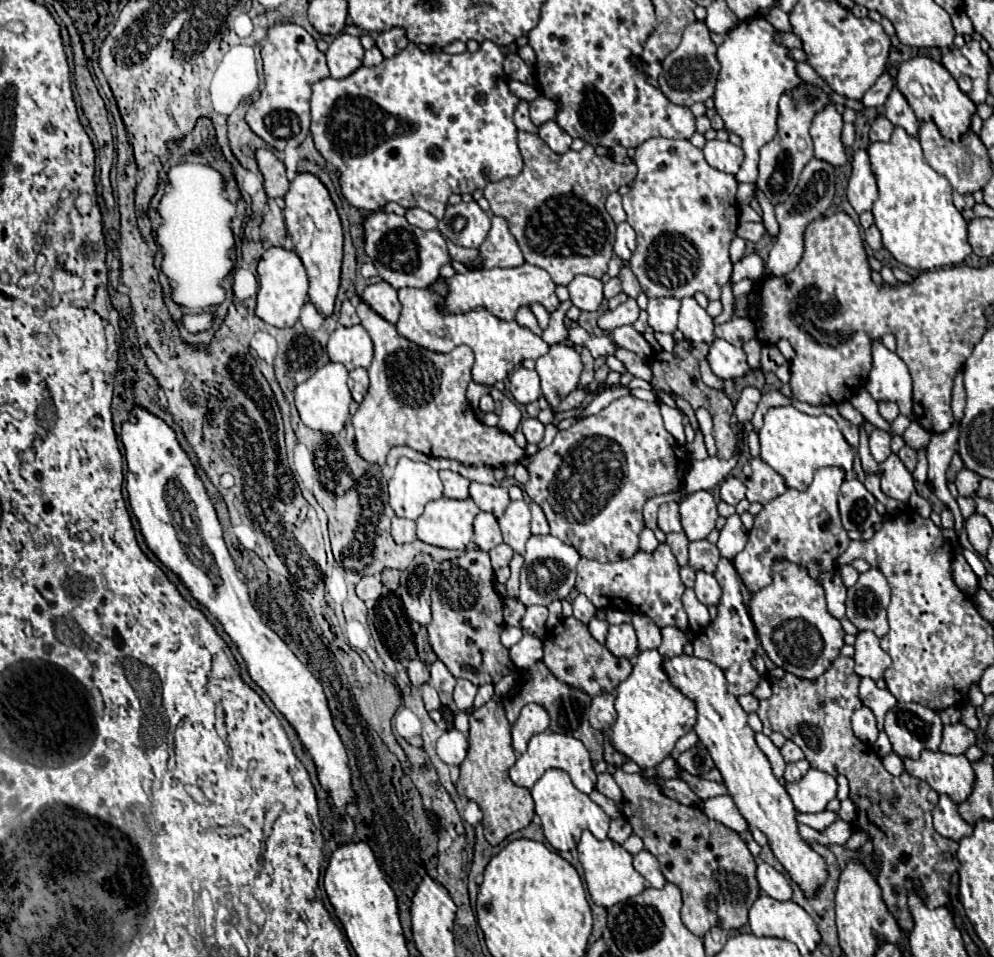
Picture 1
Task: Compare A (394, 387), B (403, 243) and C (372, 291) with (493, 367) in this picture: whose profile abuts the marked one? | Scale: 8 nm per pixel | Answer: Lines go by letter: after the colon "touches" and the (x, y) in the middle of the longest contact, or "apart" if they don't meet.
A: touches (438, 351)
B: touches (419, 288)
C: touches (400, 307)

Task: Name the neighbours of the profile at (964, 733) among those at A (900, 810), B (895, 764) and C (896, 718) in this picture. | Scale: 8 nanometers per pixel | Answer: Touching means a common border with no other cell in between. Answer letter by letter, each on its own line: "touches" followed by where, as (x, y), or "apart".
A: apart
B: apart
C: touches (941, 737)

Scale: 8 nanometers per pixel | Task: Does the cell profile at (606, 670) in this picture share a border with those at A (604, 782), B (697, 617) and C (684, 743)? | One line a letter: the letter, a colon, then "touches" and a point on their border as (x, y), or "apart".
A: apart
B: apart
C: apart

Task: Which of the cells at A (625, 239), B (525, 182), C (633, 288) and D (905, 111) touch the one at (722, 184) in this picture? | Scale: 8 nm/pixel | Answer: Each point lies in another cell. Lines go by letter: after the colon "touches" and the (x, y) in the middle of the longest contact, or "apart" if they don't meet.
A: touches (636, 238)
B: touches (636, 171)
C: touches (636, 278)
D: apart

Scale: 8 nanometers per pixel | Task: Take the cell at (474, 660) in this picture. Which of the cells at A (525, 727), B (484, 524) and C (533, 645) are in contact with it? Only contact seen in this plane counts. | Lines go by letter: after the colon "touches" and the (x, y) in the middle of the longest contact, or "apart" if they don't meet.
A: apart
B: touches (482, 549)
C: touches (510, 658)

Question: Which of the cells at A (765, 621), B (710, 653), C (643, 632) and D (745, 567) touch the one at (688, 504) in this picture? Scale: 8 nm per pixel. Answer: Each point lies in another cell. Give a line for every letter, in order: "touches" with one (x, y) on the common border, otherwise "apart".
A: apart
B: apart
C: apart
D: apart

